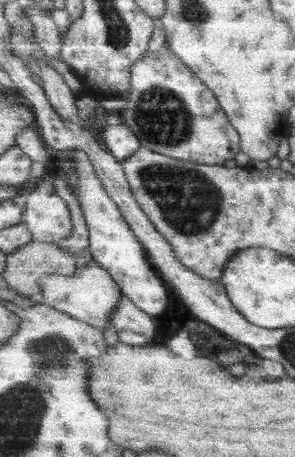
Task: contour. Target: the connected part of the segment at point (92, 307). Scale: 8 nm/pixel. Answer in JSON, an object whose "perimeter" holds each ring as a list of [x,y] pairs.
{"perimeter":[[[91,259],[83,269],[73,275],[46,274],[42,277],[41,301],[39,303],[50,305],[59,311],[64,311],[89,325],[107,331],[110,315],[117,306],[120,306],[120,297],[123,295],[116,279],[95,259]]]}

